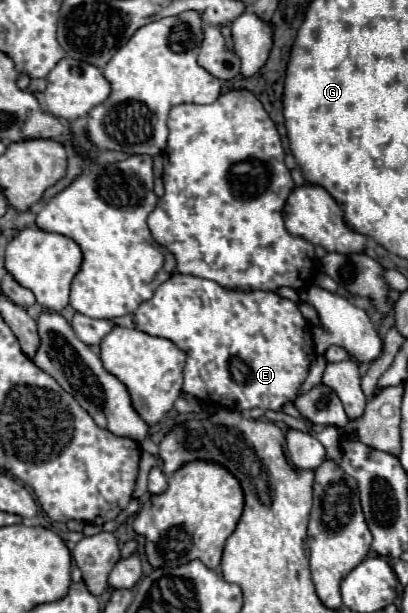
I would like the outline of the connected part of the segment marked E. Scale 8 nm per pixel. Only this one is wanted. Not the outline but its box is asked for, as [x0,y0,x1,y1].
[134,272,316,412]

